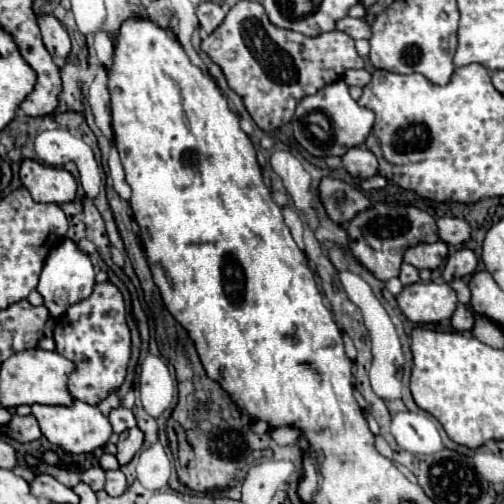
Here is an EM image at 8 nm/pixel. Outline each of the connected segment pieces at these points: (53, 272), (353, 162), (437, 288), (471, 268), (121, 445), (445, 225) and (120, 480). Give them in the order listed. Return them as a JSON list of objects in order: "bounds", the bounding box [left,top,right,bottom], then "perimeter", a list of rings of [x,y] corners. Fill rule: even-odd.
[{"bounds":[36,239,95,317],"perimeter":[[[63,239],[63,243],[51,251],[51,255],[47,257],[45,261],[45,267],[43,267],[43,273],[41,273],[41,279],[39,279],[39,285],[36,289],[43,295],[45,299],[45,307],[49,311],[51,317],[61,317],[73,303],[85,299],[91,295],[95,287],[95,271],[93,271],[93,265],[87,257],[87,253],[83,253],[75,241],[71,239]]]},{"bounds":[341,147,377,179],"perimeter":[[[353,147],[341,157],[343,167],[349,175],[359,179],[369,179],[377,173],[377,159],[375,155],[365,147]]]},{"bounds":[395,283,457,323],"perimeter":[[[413,283],[395,297],[399,311],[413,323],[437,323],[449,319],[457,307],[457,295],[447,283]]]},{"bounds":[443,249,477,283],"perimeter":[[[459,249],[457,253],[453,253],[447,259],[445,271],[443,271],[443,279],[449,283],[453,279],[461,279],[461,277],[469,277],[475,273],[477,267],[477,257],[471,249]]]},{"bounds":[117,427,143,465],"perimeter":[[[133,427],[129,431],[123,431],[119,435],[119,443],[117,443],[117,459],[121,465],[127,465],[133,455],[141,449],[143,445],[143,433],[139,427]]]},{"bounds":[437,217,471,245],"perimeter":[[[441,217],[437,219],[437,227],[439,227],[439,239],[449,245],[461,245],[471,235],[469,223],[457,217]]]},{"bounds":[105,469,127,497],"perimeter":[[[121,469],[117,471],[107,471],[107,481],[105,481],[105,491],[113,497],[121,495],[123,491],[127,489],[127,481],[125,481],[125,475]]]}]

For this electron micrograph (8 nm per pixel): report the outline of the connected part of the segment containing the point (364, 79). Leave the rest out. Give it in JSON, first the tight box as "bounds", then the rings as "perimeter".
{"bounds":[343,69,371,87],"perimeter":[[[349,69],[343,75],[343,81],[347,85],[357,85],[357,87],[365,87],[371,81],[371,73],[367,73],[365,69]]]}

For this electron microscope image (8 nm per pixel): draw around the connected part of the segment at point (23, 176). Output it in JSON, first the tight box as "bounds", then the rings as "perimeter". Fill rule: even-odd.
{"bounds":[19,159,77,203],"perimeter":[[[23,159],[19,169],[21,183],[29,189],[37,203],[67,203],[75,199],[77,181],[67,169],[45,167],[39,161]]]}

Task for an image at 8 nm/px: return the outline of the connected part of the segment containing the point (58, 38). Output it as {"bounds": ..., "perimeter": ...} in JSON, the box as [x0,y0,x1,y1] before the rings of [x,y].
{"bounds":[37,13,71,59],"perimeter":[[[43,13],[37,19],[39,19],[37,23],[39,23],[39,29],[41,29],[43,43],[45,43],[47,51],[53,57],[65,59],[67,53],[71,51],[71,41],[69,41],[69,35],[63,29],[63,25],[53,15],[49,15],[49,13]]]}

